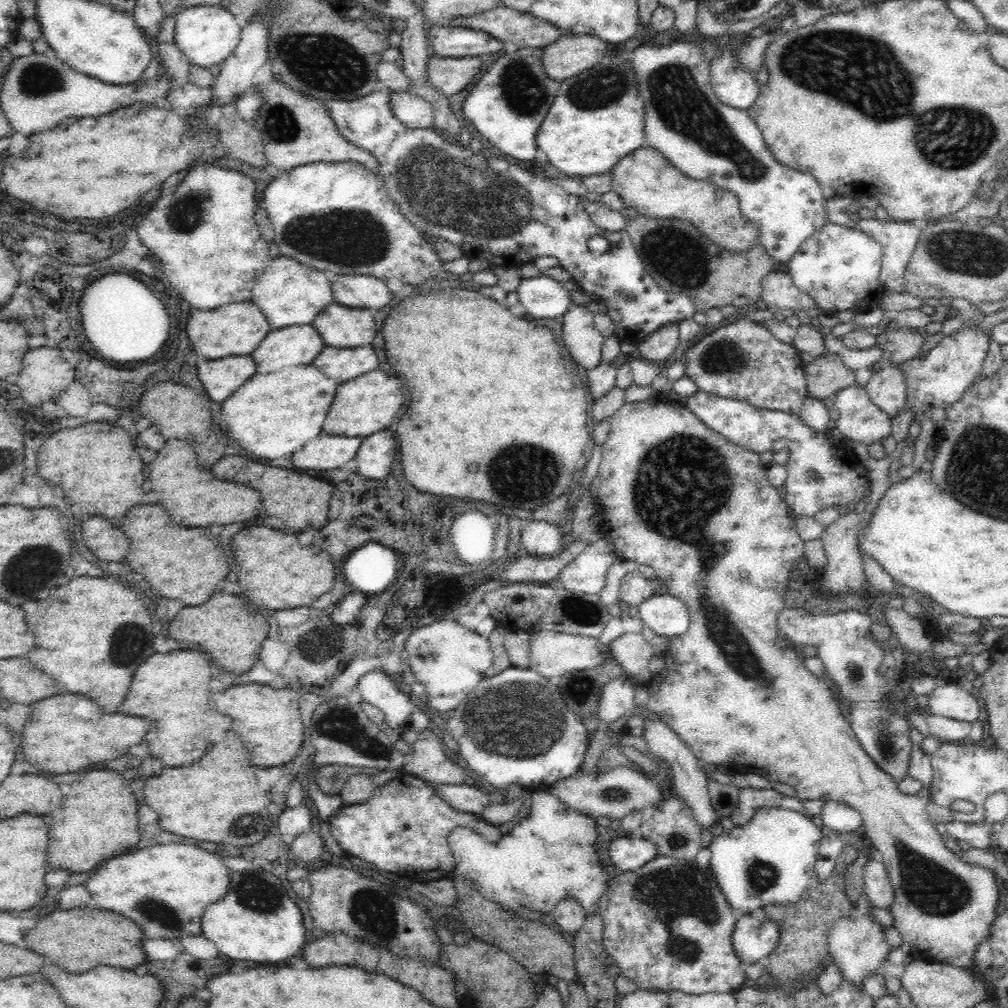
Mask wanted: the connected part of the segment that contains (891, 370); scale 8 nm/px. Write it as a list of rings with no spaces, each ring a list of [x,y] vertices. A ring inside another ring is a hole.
[[[891,365],[872,373],[865,384],[870,401],[886,414],[894,416],[906,404],[906,375],[899,365]]]

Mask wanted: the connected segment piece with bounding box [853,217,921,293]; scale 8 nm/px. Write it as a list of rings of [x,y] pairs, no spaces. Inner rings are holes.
[[[860,219],[853,224],[877,240],[883,248],[880,282],[886,292],[904,293],[904,271],[918,242],[918,229],[911,221]]]

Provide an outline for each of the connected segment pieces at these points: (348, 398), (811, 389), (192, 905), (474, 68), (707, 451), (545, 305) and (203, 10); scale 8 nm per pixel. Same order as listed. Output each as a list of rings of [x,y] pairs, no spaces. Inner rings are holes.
[[[368,372],[358,376],[356,380],[348,380],[338,386],[336,398],[332,402],[332,408],[324,422],[324,432],[336,434],[336,436],[370,436],[372,432],[388,428],[392,420],[396,418],[400,406],[402,406],[402,382],[394,376],[388,376],[386,372]]]
[[[834,353],[815,357],[805,364],[807,396],[824,400],[856,382],[855,371],[848,368]]]
[[[156,844],[152,848],[136,850],[134,854],[122,854],[106,860],[96,868],[96,874],[86,882],[94,902],[102,910],[114,910],[140,924],[146,938],[178,938],[182,934],[202,934],[200,920],[208,904],[220,900],[228,892],[232,869],[222,856],[204,852],[192,844]]]
[[[433,54],[426,64],[428,82],[449,97],[464,90],[476,78],[482,64],[481,55],[442,58]]]
[[[656,392],[652,399],[634,403],[625,402],[620,408],[609,416],[611,429],[607,441],[602,445],[602,462],[596,478],[595,491],[597,494],[597,522],[598,532],[610,538],[613,542],[613,552],[626,560],[634,560],[638,564],[646,564],[654,569],[657,579],[668,588],[671,596],[679,598],[689,610],[688,630],[678,636],[681,646],[667,646],[662,655],[665,666],[643,686],[643,698],[646,708],[659,715],[663,721],[679,736],[686,747],[699,758],[702,763],[719,767],[733,773],[756,773],[770,782],[783,782],[790,784],[796,792],[798,800],[833,800],[846,803],[861,814],[861,834],[869,844],[871,850],[881,855],[884,866],[887,868],[894,900],[888,908],[894,919],[894,926],[900,933],[903,943],[908,943],[912,948],[928,952],[935,961],[950,964],[962,969],[970,969],[975,960],[978,946],[989,940],[991,936],[992,920],[996,918],[998,908],[998,884],[994,872],[978,864],[972,864],[960,859],[956,853],[950,851],[942,842],[942,836],[937,831],[936,825],[928,819],[925,806],[931,801],[928,785],[924,785],[916,794],[904,794],[897,787],[897,782],[888,773],[880,770],[872,757],[860,746],[860,741],[853,734],[851,725],[842,714],[840,699],[836,698],[832,685],[826,678],[820,678],[808,671],[803,664],[804,660],[799,649],[789,645],[785,648],[775,644],[779,636],[779,628],[776,624],[777,616],[783,610],[785,588],[789,579],[789,572],[793,567],[793,560],[803,554],[804,541],[800,539],[795,519],[790,514],[787,504],[778,495],[776,489],[766,479],[764,462],[760,461],[758,453],[744,449],[730,442],[721,434],[708,428],[686,405],[676,404],[671,395]]]
[[[542,275],[524,278],[516,292],[527,317],[533,320],[563,316],[572,303],[568,285]]]
[[[198,5],[182,9],[174,16],[174,25],[174,42],[192,64],[201,67],[222,64],[239,44],[243,30],[234,14],[220,5]]]

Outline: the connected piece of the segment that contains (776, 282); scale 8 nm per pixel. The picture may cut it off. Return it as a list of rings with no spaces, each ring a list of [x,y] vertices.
[[[770,271],[761,282],[762,294],[766,306],[781,308],[784,310],[808,310],[815,307],[814,299],[802,292],[792,280],[792,277],[785,272]]]

